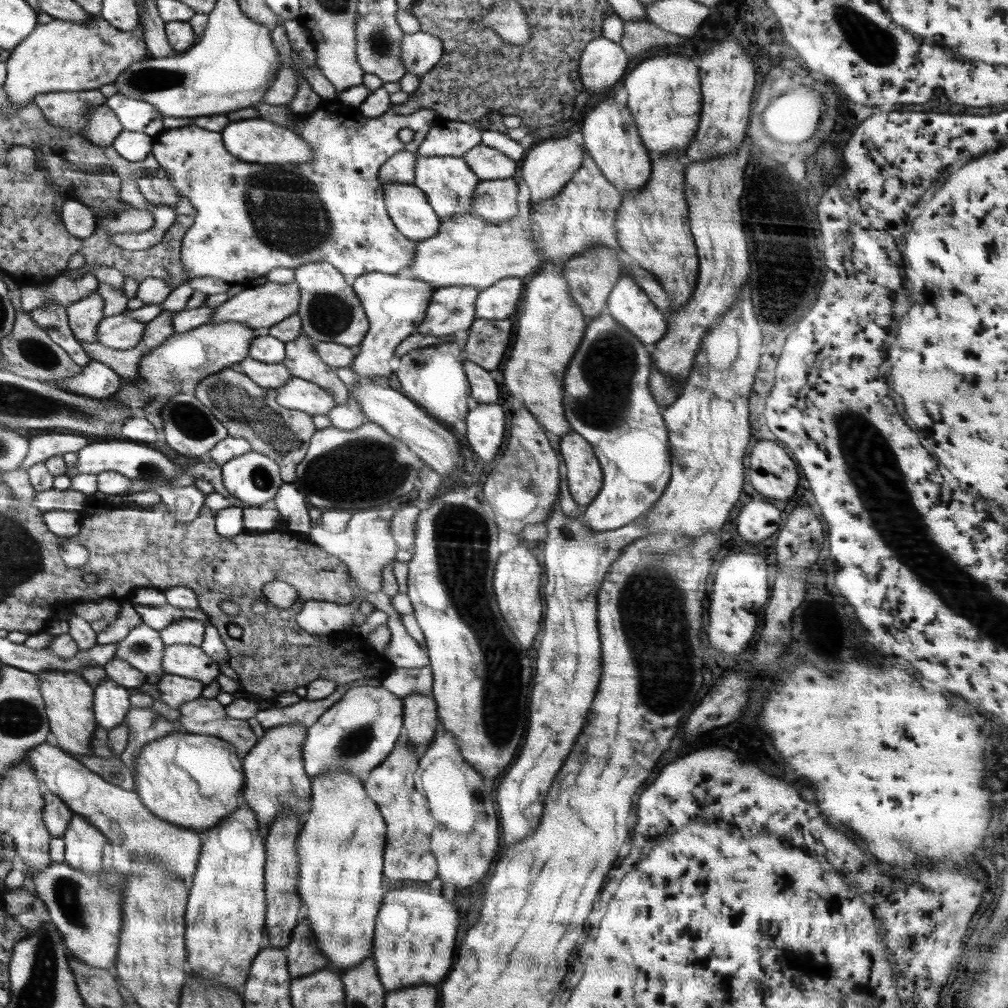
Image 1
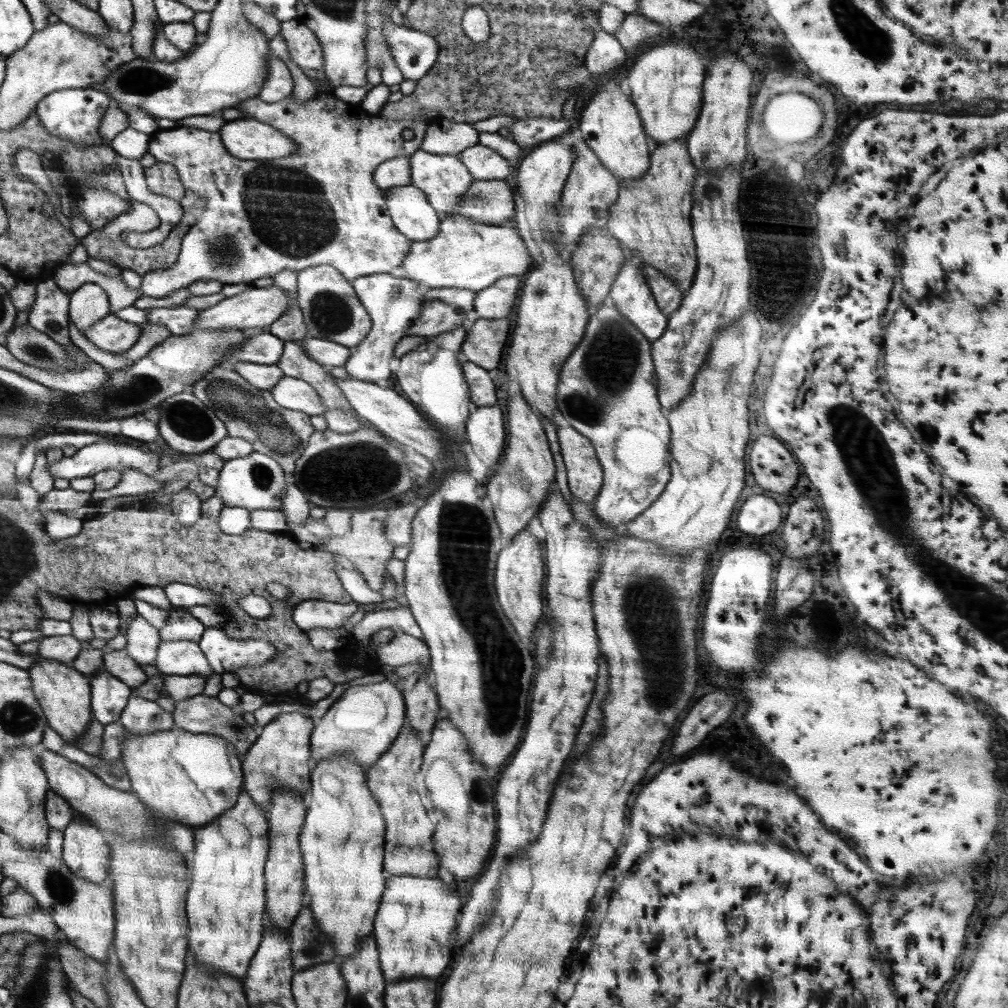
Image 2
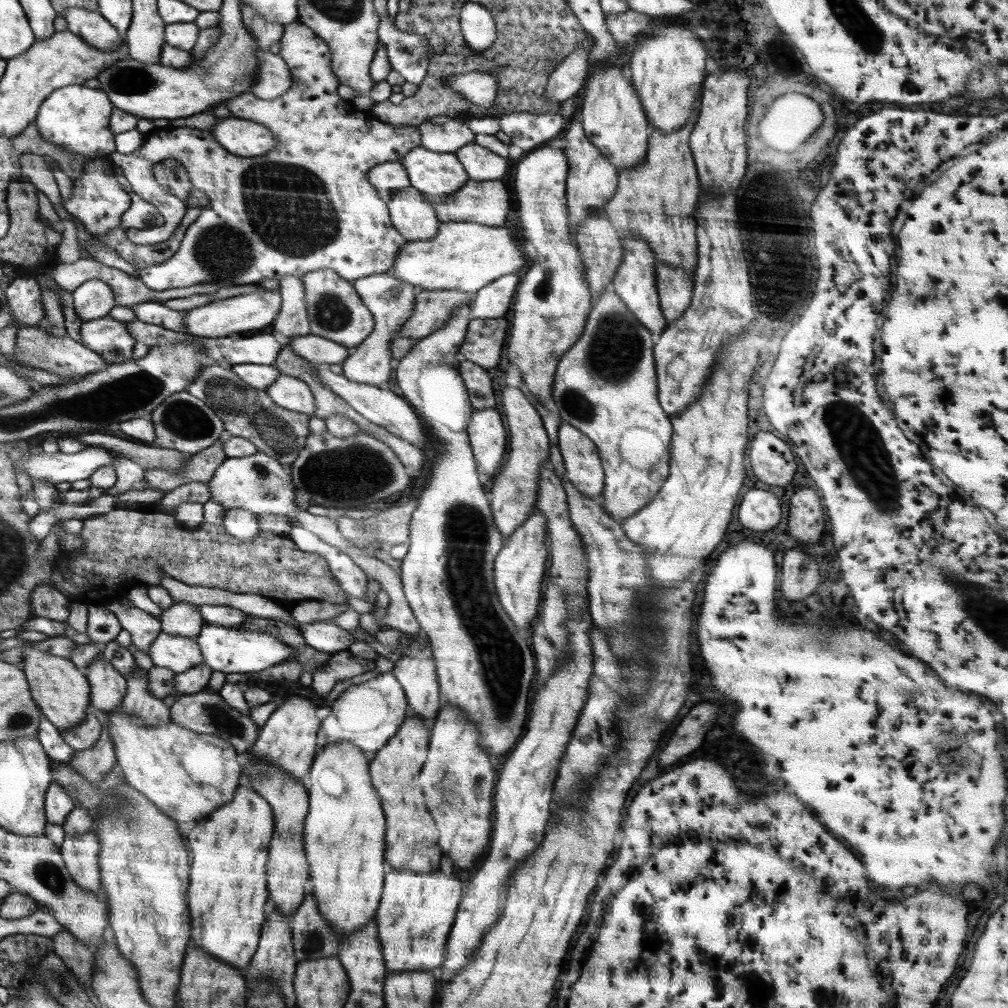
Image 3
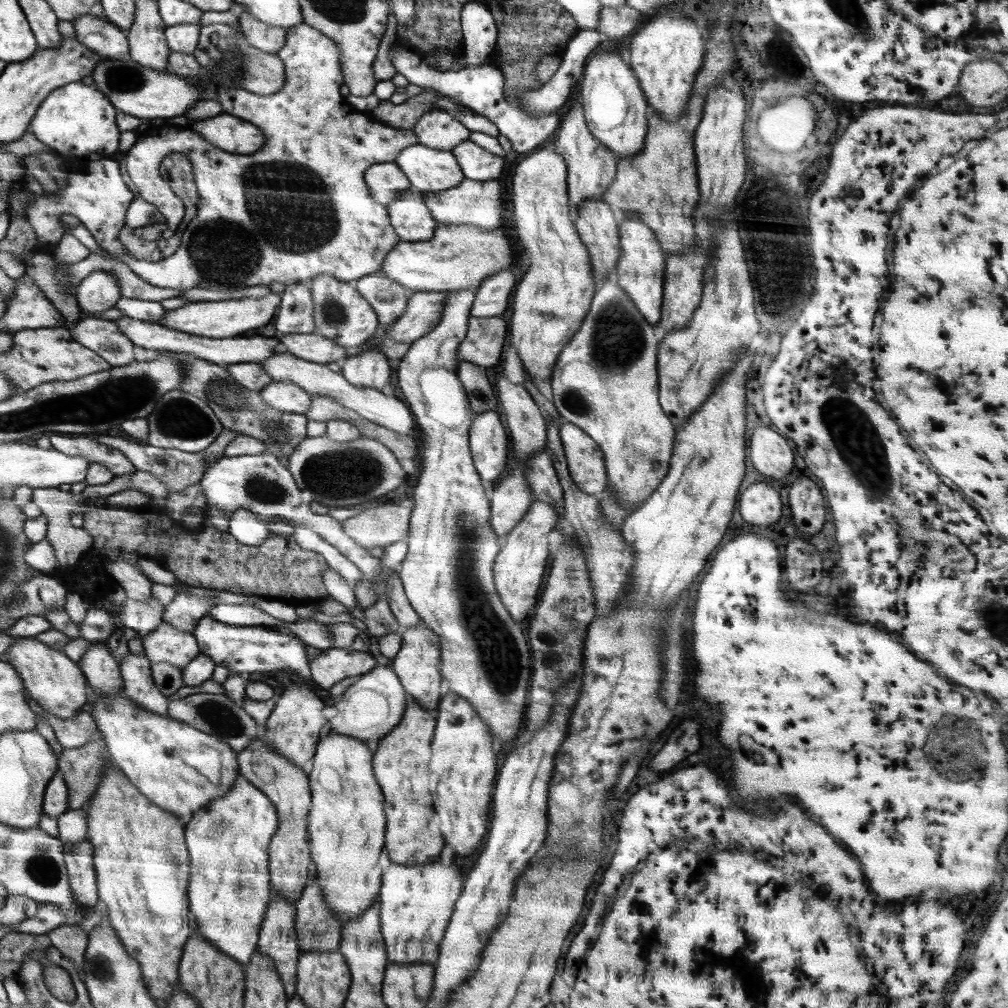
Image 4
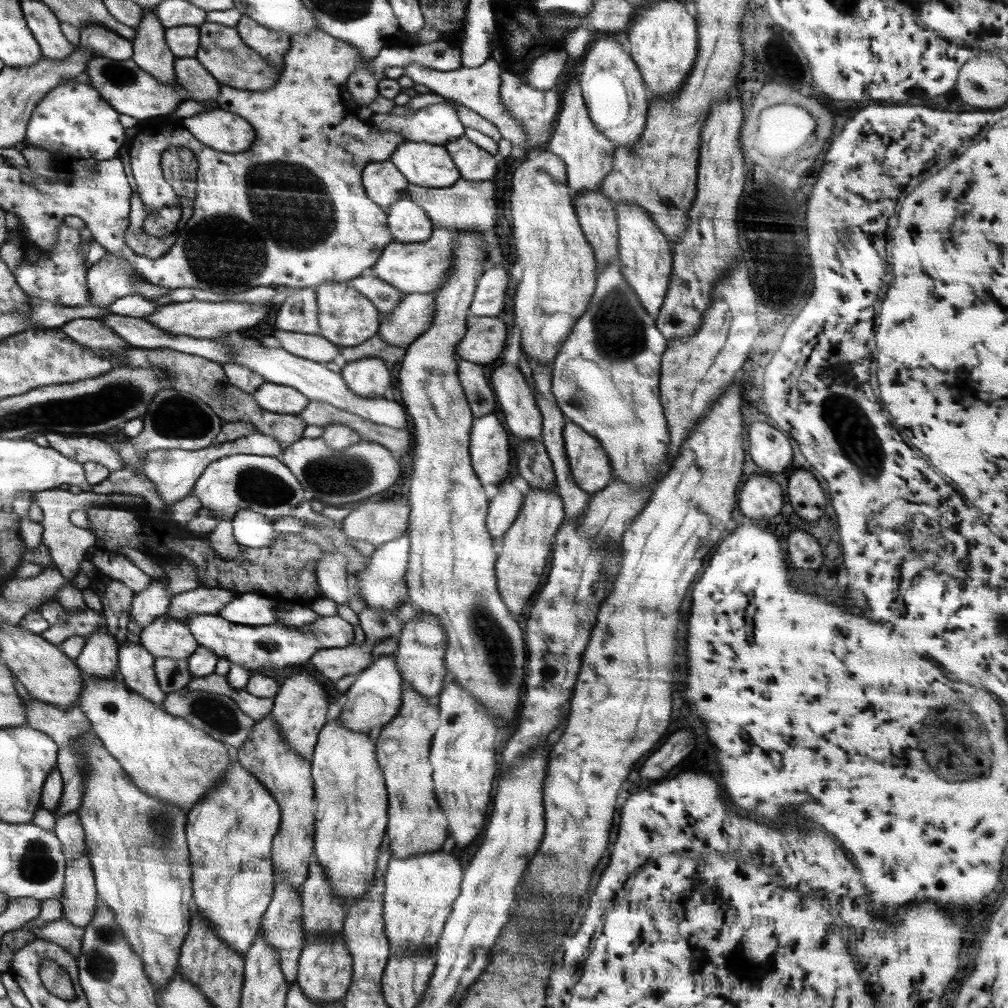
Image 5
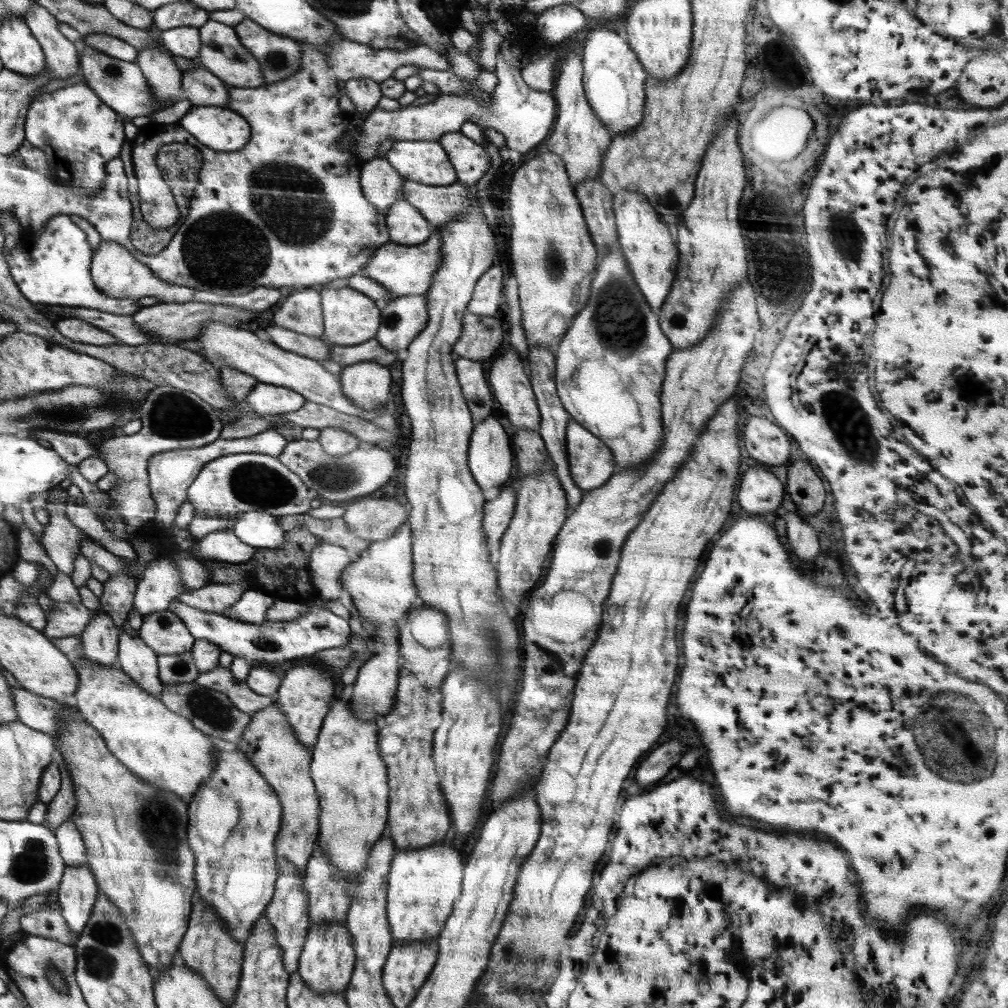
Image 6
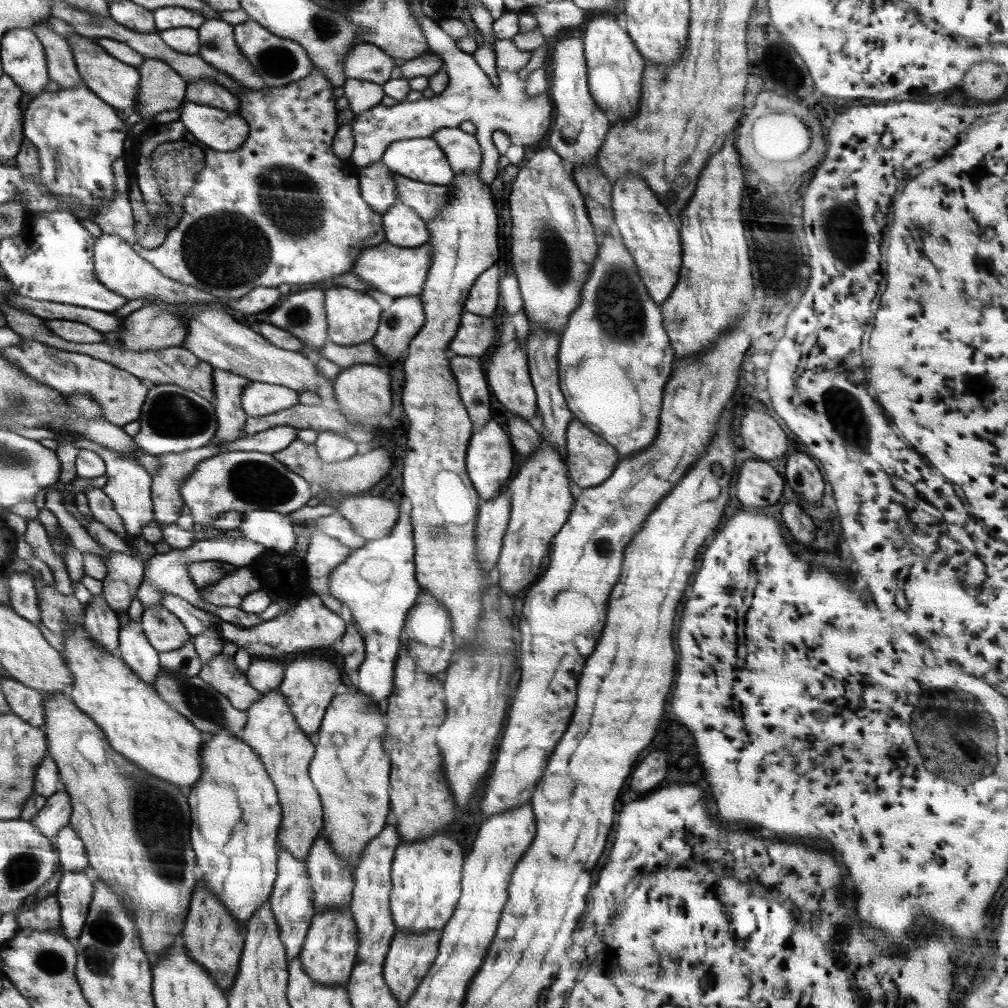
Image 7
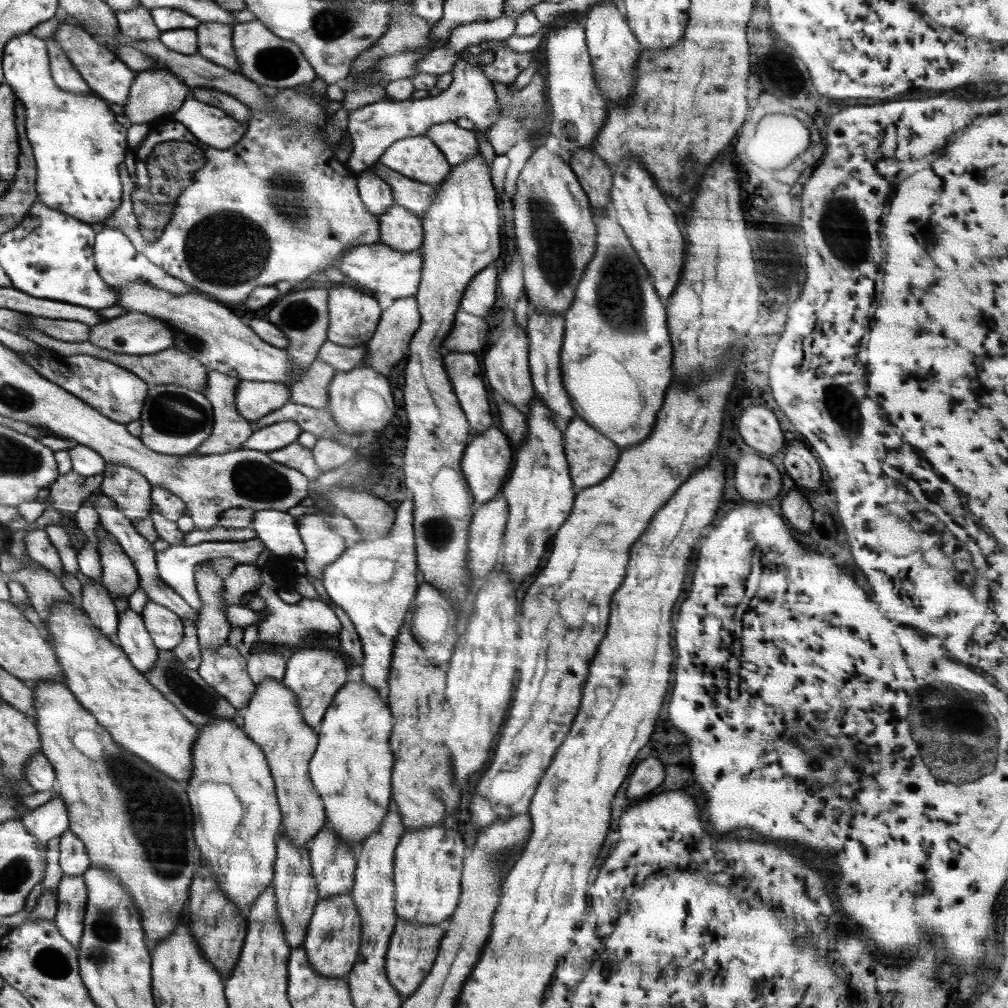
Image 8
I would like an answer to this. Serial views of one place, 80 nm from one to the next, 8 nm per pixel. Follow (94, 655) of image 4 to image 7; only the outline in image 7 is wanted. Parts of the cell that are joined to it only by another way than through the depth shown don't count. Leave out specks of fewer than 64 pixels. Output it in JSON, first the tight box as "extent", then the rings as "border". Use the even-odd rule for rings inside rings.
{"extent":[82,596,120,652],"border":[[[92,596],[85,606],[82,627],[103,652],[112,652],[118,646],[120,620],[102,596]]]}

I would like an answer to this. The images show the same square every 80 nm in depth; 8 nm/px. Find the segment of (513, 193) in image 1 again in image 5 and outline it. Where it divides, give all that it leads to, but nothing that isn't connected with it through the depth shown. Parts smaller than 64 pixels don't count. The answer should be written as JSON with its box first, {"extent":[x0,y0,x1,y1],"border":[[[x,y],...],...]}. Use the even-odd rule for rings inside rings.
{"extent":[408,179,498,231],"border":[[[460,179],[447,188],[423,188],[408,184],[408,194],[428,215],[434,227],[492,231],[496,222],[498,203],[495,200],[495,186],[492,180],[467,181]]]}

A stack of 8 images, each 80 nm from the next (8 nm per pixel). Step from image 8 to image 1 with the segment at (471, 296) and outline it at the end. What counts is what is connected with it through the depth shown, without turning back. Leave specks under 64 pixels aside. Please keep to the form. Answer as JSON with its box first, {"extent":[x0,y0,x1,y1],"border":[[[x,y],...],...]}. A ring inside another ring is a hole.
{"extent":[476,277,523,320],"border":[[[506,277],[492,286],[479,291],[476,299],[476,319],[504,320],[517,309],[523,296],[521,278]]]}

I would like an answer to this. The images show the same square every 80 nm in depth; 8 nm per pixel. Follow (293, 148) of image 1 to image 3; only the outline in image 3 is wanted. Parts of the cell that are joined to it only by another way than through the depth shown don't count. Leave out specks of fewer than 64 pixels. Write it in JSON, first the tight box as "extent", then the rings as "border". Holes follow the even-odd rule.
{"extent":[214,117,279,156],"border":[[[228,117],[220,120],[220,124],[214,125],[214,136],[231,155],[236,156],[260,156],[268,154],[279,144],[272,132],[252,120],[244,120],[237,117]]]}

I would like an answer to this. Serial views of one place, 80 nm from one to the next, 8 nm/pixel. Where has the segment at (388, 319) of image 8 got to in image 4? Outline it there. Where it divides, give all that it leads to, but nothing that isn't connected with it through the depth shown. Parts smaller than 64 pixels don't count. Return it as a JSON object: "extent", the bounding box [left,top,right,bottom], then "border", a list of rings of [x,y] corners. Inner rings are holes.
{"extent":[384,291,449,343],"border":[[[415,291],[408,299],[404,314],[393,322],[384,336],[413,343],[429,334],[440,322],[449,291]]]}

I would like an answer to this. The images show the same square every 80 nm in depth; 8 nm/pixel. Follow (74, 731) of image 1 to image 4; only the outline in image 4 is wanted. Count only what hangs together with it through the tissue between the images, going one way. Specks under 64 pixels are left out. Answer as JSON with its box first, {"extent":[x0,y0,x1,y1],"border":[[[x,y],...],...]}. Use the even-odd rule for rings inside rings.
{"extent":[6,636,86,718],"border":[[[14,636],[14,643],[6,650],[10,654],[8,664],[14,666],[26,686],[28,694],[38,706],[58,718],[72,718],[86,704],[86,680],[78,668],[62,650],[54,649],[43,641],[28,636]]]}

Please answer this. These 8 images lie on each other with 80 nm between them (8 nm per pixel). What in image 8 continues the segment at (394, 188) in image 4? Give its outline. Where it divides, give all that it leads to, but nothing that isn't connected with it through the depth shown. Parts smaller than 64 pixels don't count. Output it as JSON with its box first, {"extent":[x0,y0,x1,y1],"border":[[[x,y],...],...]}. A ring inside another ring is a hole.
{"extent":[356,169,395,216],"border":[[[368,169],[361,171],[356,182],[362,204],[373,215],[380,216],[395,204],[392,190],[374,171]]]}

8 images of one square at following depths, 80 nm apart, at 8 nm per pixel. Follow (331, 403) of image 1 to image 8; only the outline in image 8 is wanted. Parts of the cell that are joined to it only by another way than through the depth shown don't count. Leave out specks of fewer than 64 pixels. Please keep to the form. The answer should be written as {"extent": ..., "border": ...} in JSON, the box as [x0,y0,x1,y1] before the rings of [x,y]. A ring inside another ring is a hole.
{"extent":[235,380,290,422],"border":[[[241,380],[235,396],[237,411],[250,422],[262,419],[289,402],[290,393],[282,383]]]}

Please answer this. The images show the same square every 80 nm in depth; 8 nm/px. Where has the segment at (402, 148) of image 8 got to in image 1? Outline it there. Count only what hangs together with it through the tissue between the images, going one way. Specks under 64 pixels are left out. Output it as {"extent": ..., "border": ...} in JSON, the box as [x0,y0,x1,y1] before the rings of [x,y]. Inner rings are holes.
{"extent":[412,153,480,220],"border":[[[417,153],[416,156],[415,179],[412,184],[426,194],[436,214],[443,220],[470,213],[474,189],[480,178],[472,172],[465,160],[457,156],[420,156]]]}

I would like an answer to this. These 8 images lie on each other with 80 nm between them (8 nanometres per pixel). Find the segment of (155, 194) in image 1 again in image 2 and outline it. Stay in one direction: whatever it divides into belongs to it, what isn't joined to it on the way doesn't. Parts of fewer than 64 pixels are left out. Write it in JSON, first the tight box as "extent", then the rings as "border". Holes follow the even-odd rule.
{"extent":[145,162,186,202],"border":[[[158,162],[149,167],[147,174],[145,172],[145,180],[149,190],[158,196],[181,202],[186,194],[176,169],[166,162]]]}

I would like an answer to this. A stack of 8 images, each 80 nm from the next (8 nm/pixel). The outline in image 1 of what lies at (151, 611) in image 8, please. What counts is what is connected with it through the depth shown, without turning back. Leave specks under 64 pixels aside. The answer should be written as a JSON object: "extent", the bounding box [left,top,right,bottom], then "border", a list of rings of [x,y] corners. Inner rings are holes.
{"extent":[162,644,220,685],"border":[[[173,644],[165,646],[162,657],[164,674],[176,674],[200,681],[204,685],[212,684],[219,677],[220,668],[211,658],[194,644]]]}

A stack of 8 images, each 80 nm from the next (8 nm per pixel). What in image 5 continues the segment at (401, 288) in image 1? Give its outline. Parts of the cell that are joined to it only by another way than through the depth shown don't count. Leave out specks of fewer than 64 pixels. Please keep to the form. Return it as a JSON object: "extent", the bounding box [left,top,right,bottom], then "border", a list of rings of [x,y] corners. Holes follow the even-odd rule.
{"extent":[341,273,407,397],"border":[[[372,273],[362,274],[349,282],[361,295],[371,300],[381,313],[385,312],[385,314],[390,314],[407,295],[385,280],[373,276]],[[362,357],[347,362],[341,368],[344,382],[351,391],[361,397],[384,397],[384,391],[391,386],[390,372],[385,360],[376,357]]]}

